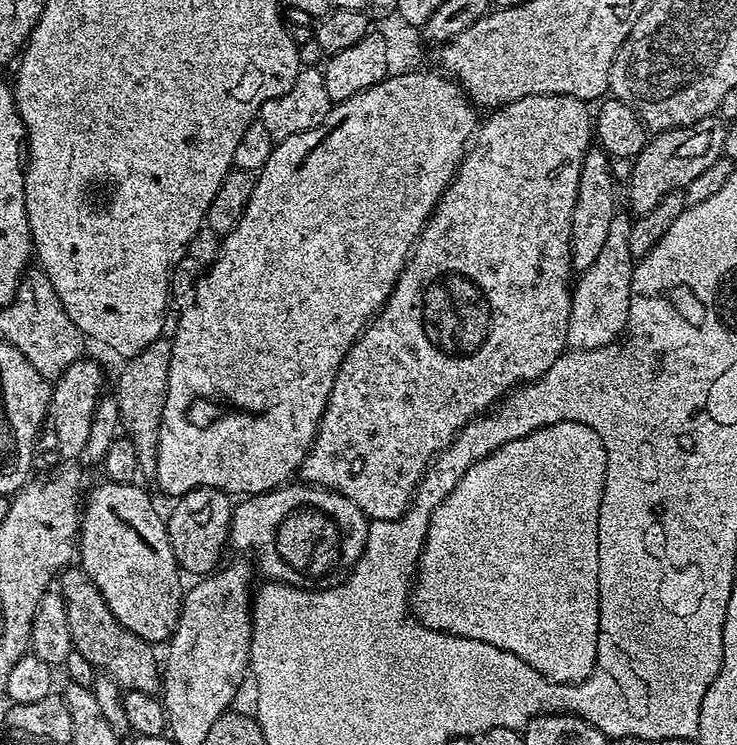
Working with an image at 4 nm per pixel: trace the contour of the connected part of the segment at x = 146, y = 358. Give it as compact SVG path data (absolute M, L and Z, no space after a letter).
M161 338L150 342L146 350L136 356L127 357L124 369L116 380L114 395L120 407L120 423L127 439L134 442L140 459L140 470L144 474L155 473L156 451L160 441L160 427L164 421L166 390L170 382L171 339Z

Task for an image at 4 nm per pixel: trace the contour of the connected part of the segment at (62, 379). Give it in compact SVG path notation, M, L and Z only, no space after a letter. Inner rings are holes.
M76 360L75 364L68 366L54 382L48 412L40 426L40 435L36 437L39 463L41 460L44 464L60 466L84 456L86 438L90 438L90 422L94 418L94 410L100 397L106 392L101 368L87 360Z

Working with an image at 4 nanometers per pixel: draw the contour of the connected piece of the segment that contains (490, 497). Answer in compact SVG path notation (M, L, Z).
M578 422L570 436L582 436L584 452L576 462L574 476L570 476L570 484L566 482L564 492L552 490L552 502L532 502L532 432L519 436L516 440L506 442L498 450L494 450L486 458L482 458L454 486L454 490L434 510L428 523L428 533L424 539L424 548L420 551L420 562L414 577L414 587L410 597L414 605L414 615L421 624L433 628L435 632L448 632L452 636L474 638L478 642L490 642L490 646L498 646L498 650L506 650L510 654L518 654L522 662L534 666L545 681L554 684L583 684L588 675L596 668L598 638L600 637L600 599L598 598L598 518L602 506L602 494L606 482L606 450L602 446L602 438L590 426Z

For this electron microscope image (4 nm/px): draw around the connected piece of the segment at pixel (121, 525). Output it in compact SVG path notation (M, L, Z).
M105 479L92 493L87 493L86 503L80 517L80 531L78 533L78 564L84 573L92 579L94 586L106 598L106 606L126 630L138 634L138 638L147 640L156 646L158 642L167 641L176 629L180 617L180 605L186 591L185 585L180 585L182 569L174 558L174 550L170 546L168 525L165 517L160 516L158 509L152 505L152 500L136 488L135 483L119 484Z

